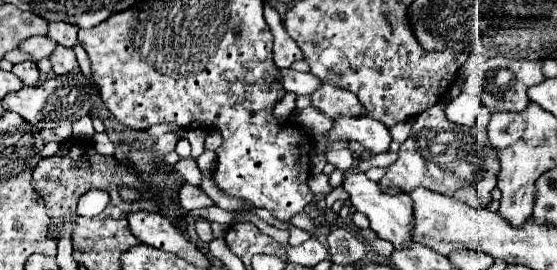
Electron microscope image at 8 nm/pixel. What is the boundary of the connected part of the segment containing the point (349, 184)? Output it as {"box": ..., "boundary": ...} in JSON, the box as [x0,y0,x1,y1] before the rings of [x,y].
{"box":[343,168,413,248],"boundary":[[[355,168],[345,170],[345,180],[343,180],[345,190],[349,192],[349,200],[351,204],[357,208],[357,212],[365,214],[371,220],[371,230],[381,238],[391,242],[395,248],[405,248],[409,246],[411,238],[411,214],[413,214],[413,206],[411,206],[411,196],[409,194],[395,194],[389,196],[385,194],[377,182],[371,182],[363,172],[355,172]]]}

